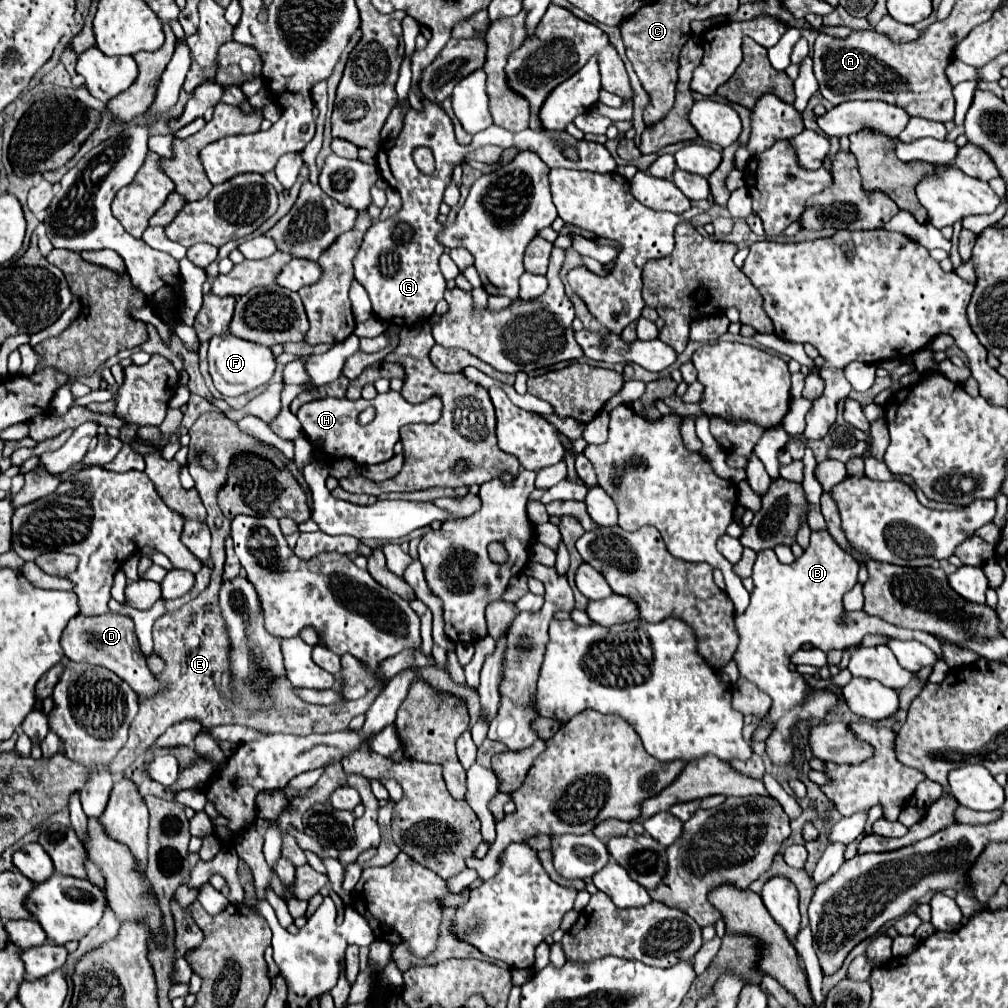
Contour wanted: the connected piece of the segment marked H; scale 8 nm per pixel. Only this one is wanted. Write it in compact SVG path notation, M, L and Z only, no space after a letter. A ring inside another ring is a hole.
M386 392L386 394L378 394L374 400L348 400L348 398L322 398L322 400L314 400L308 402L304 406L300 406L298 410L298 420L302 422L302 430L304 436L310 442L318 442L318 450L330 458L352 458L358 464L380 464L386 462L394 456L394 444L398 442L398 432L404 424L410 422L436 422L442 414L442 400L440 396L432 396L420 404L410 404L408 400L404 400L404 396L400 392ZM366 406L374 406L376 408L376 418L374 422L370 422L368 426L360 426L358 424L358 414L366 408Z

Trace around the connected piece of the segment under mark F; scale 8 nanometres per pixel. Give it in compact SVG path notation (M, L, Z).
M228 332L222 336L214 336L210 340L208 362L210 362L210 374L214 380L214 386L224 396L240 396L240 394L246 394L250 390L258 388L258 386L268 384L274 374L274 366L276 366L274 354L270 348L236 338Z

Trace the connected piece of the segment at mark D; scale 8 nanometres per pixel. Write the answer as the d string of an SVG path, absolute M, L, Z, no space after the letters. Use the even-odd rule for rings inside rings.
M102 614L102 616L74 616L68 626L64 628L60 636L60 644L64 654L74 660L74 662L86 662L86 664L96 664L112 670L116 676L120 676L124 682L134 688L138 694L138 700L146 700L150 696L158 696L158 692L164 690L162 682L158 676L154 676L148 666L146 666L146 656L140 648L134 622L122 614Z

